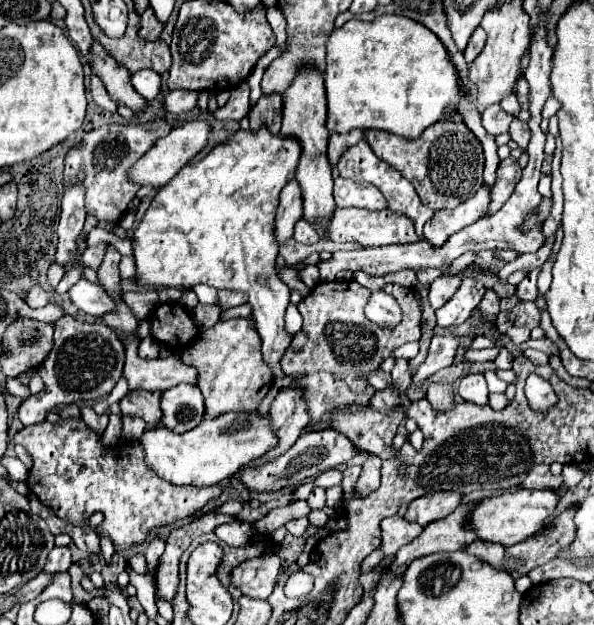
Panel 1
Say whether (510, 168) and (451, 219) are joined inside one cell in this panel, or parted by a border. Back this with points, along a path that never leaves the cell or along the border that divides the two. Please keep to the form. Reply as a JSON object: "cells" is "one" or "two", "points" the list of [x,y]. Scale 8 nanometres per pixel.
{"cells":"two","points":[[486,215],[487,209],[490,209],[492,186]]}

